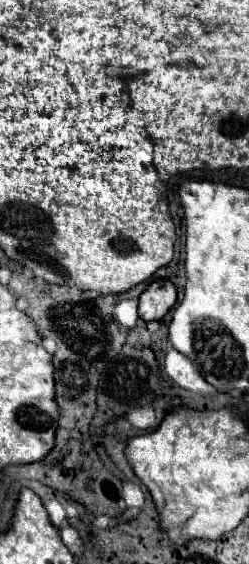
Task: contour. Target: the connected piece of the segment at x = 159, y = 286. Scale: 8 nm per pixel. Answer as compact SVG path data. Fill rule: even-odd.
M153 279L139 297L139 317L143 321L161 319L177 301L177 289L169 279Z

